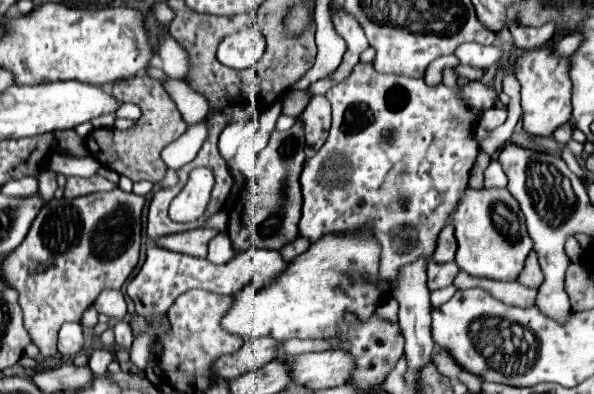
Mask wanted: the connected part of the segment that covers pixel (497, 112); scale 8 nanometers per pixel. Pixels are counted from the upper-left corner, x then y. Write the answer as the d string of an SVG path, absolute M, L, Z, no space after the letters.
M488 108L488 110L484 110L484 112L480 114L478 124L484 126L484 128L488 128L488 130L494 130L494 128L498 128L504 120L506 120L506 110Z

